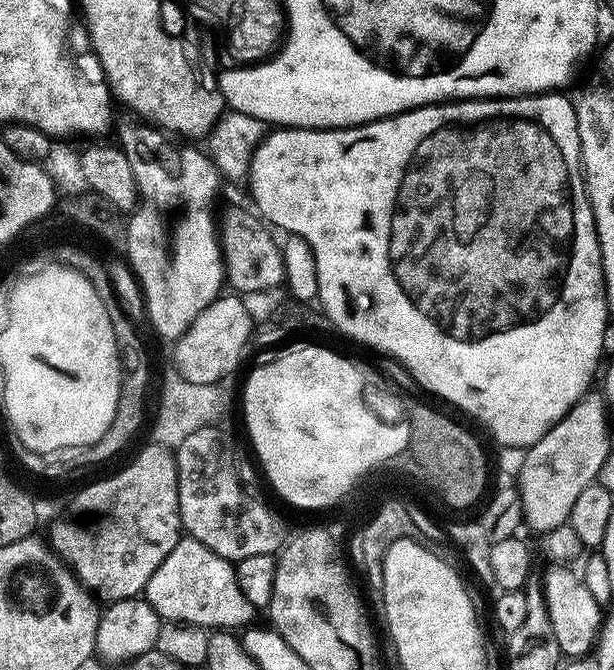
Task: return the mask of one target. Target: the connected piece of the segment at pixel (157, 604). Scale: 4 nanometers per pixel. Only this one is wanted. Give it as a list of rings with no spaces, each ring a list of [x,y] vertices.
[[[182,538],[174,546],[174,550],[166,554],[160,568],[154,570],[150,582],[144,587],[143,595],[164,622],[196,624],[199,628],[209,630],[243,630],[255,621],[252,620],[255,616],[258,616],[258,609],[250,602],[246,602],[246,594],[238,590],[238,578],[233,561],[214,554],[210,546],[191,538]]]

